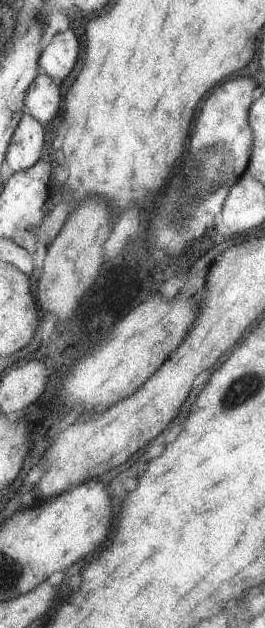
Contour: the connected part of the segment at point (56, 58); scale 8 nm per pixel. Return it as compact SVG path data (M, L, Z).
M69 29L69 31L55 34L43 47L39 65L47 75L57 83L61 83L61 79L64 80L75 69L77 57L79 57L79 39Z

